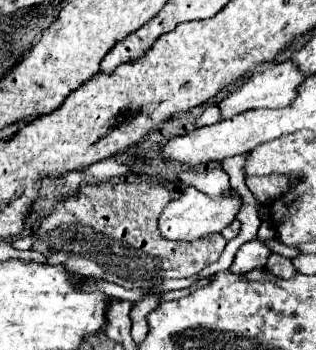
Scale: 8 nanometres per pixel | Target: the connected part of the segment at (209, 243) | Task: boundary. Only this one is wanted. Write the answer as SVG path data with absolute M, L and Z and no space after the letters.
M95 183L59 201L49 217L33 233L33 251L39 251L49 265L65 265L77 277L99 277L125 289L143 289L163 277L193 277L209 263L215 263L227 239L209 235L197 241L169 241L161 237L157 219L171 201L165 185L151 183Z

